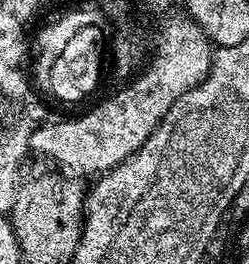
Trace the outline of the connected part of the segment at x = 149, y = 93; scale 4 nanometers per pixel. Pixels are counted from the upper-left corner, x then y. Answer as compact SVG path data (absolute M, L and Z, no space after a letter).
M188 17L187 19L173 19L173 22L169 23L165 29L164 42L161 42L160 53L161 58L157 59L156 64L151 67L152 73L142 76L140 81L135 81L131 88L121 89L120 97L107 102L107 105L96 106L95 113L88 108L83 111L81 118L68 118L65 122L49 120L43 126L39 126L28 141L31 153L33 155L45 154L50 161L57 162L61 166L57 166L61 171L67 171L72 176L84 176L80 174L103 176L118 164L126 161L134 152L138 152L138 148L142 148L142 144L146 144L148 137L156 131L156 126L166 116L168 109L186 91L193 90L196 85L204 81L204 77L212 67L214 46L203 28Z

